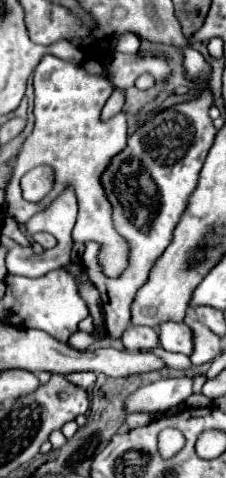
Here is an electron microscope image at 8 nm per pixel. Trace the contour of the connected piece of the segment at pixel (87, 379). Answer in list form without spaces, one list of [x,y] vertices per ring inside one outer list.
[[[79,371],[79,373],[67,373],[65,375],[67,381],[71,381],[73,385],[77,387],[83,387],[83,389],[89,389],[93,383],[95,383],[95,373],[93,371]]]

